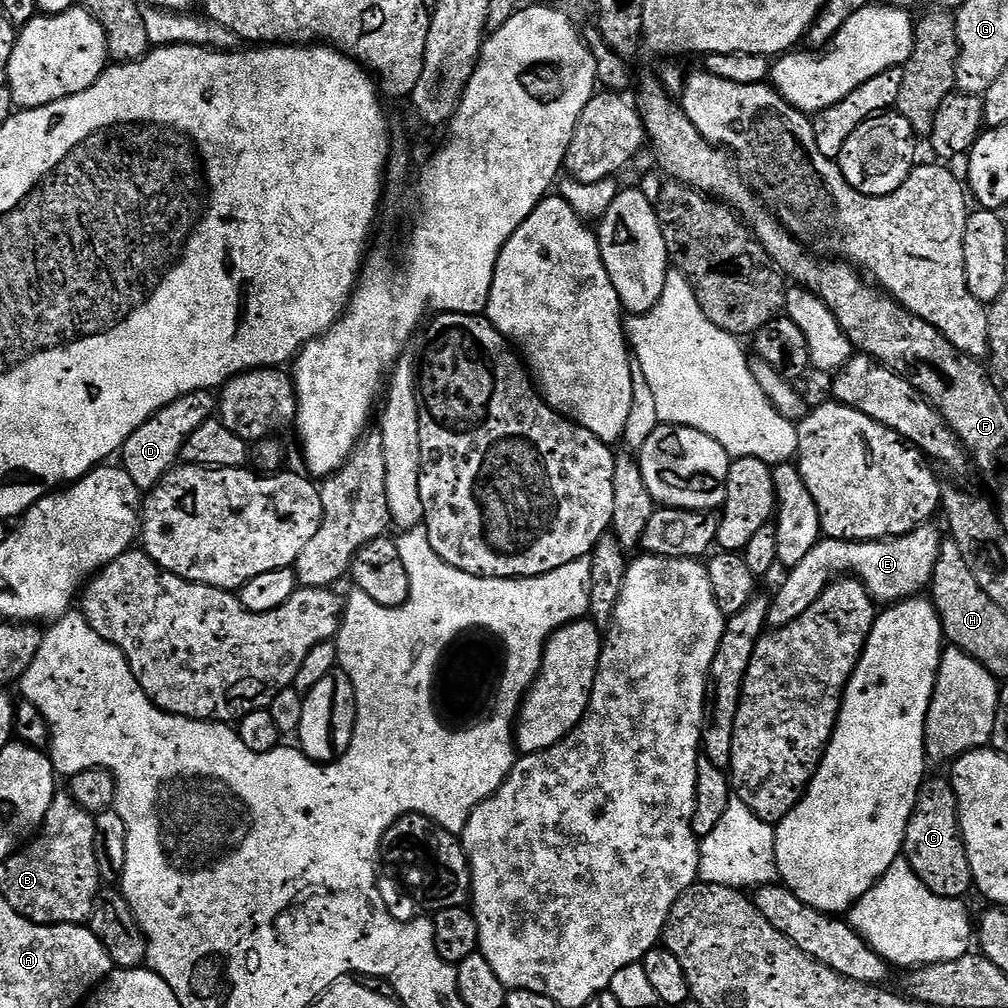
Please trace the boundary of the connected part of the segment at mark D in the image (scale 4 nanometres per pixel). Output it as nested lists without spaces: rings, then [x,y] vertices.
[[[211,391],[191,392],[170,402],[165,408],[155,412],[146,423],[138,426],[138,430],[134,430],[130,438],[126,438],[122,449],[122,467],[126,474],[130,474],[130,478],[134,478],[134,486],[142,490],[155,488],[171,468],[177,467],[186,438],[190,438],[190,434],[194,434],[194,430],[198,430],[202,422],[213,419],[217,408],[217,397]]]

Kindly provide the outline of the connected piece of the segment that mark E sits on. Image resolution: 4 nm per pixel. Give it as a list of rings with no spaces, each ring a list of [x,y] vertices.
[[[929,522],[918,526],[905,536],[890,536],[887,540],[829,540],[821,538],[798,562],[798,566],[787,569],[784,581],[776,593],[771,593],[768,602],[768,628],[775,630],[802,618],[814,602],[837,578],[851,574],[866,586],[872,599],[884,606],[911,600],[929,587],[934,574],[934,562],[938,562],[938,550],[942,533]]]

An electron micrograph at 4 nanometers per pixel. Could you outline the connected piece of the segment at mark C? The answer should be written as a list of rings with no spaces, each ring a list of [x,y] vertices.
[[[929,775],[921,782],[912,817],[906,826],[902,856],[910,862],[914,874],[922,878],[924,885],[942,898],[959,900],[967,897],[968,891],[973,891],[970,858],[960,833],[958,798],[952,789],[951,779]]]

